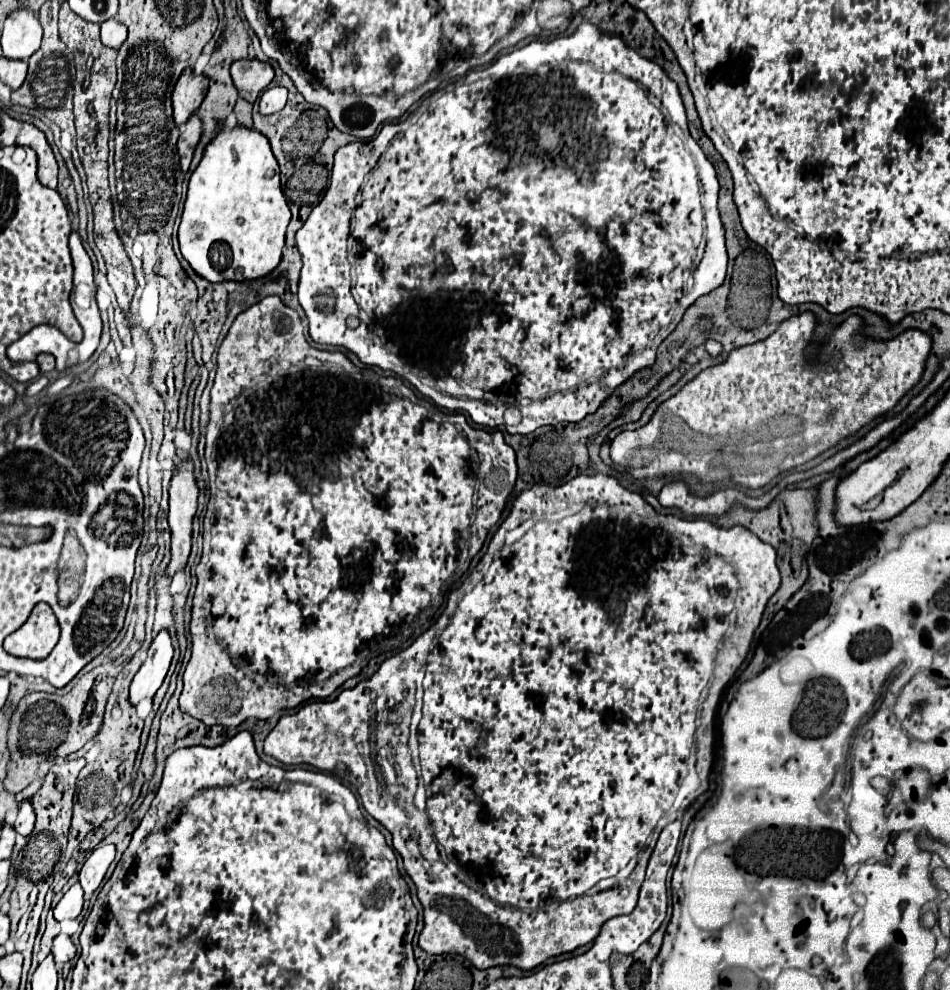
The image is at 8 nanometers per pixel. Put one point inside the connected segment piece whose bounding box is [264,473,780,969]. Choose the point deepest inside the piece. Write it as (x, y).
(516, 698)

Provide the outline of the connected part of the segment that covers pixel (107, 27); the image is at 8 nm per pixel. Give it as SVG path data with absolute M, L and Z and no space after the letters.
M108 19L108 21L102 23L100 35L102 35L102 43L104 43L106 47L118 49L118 47L124 43L128 31L126 31L126 27L124 27L120 21L116 21L116 19Z

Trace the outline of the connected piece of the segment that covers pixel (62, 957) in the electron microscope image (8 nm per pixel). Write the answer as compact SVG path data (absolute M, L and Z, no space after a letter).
M60 933L58 937L54 937L52 953L54 953L54 959L56 959L56 967L58 967L58 969L60 969L66 961L72 961L74 955L76 955L76 947L74 947L70 935Z

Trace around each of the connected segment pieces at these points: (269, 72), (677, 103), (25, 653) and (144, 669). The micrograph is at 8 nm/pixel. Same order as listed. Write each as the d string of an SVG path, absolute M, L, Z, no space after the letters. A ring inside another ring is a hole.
M238 59L230 65L230 75L238 95L248 103L254 103L274 79L274 69L270 63L258 59Z
M582 21L570 36L557 37L553 41L532 41L526 47L500 55L490 67L470 71L456 83L437 89L421 101L406 121L384 124L374 139L344 145L334 157L330 189L296 233L296 245L304 261L298 285L298 303L304 309L308 333L314 343L348 349L358 355L364 365L380 367L397 375L417 394L428 398L439 408L470 413L472 421L478 425L504 425L504 403L514 405L522 413L522 421L516 427L506 427L506 431L528 435L542 425L578 423L586 415L592 415L616 387L642 369L654 365L658 345L676 329L686 309L698 297L708 295L724 283L728 255L716 203L716 171L702 153L700 145L690 137L678 85L662 71L660 65L640 57L632 47L628 47L622 37L602 33L594 23ZM652 97L660 99L660 105L668 109L668 115L652 103Z
M38 603L30 619L4 640L4 650L14 657L44 659L58 643L60 627L52 609L46 603Z
M162 629L150 649L148 649L148 657L142 663L142 667L138 669L138 673L134 675L134 681L130 685L130 703L136 705L140 699L144 697L154 697L158 687L162 685L168 669L170 669L170 661L174 655L174 647L172 647L172 639L170 633L166 629Z

